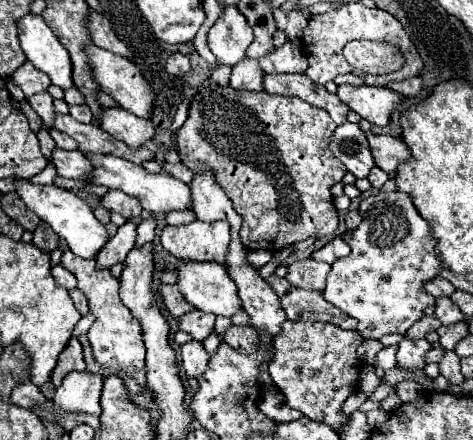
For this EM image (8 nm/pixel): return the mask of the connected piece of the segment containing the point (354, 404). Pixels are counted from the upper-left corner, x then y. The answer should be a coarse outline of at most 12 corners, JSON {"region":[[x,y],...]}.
{"region":[[364,392],[354,394],[344,402],[344,412],[352,414],[366,400]]}

